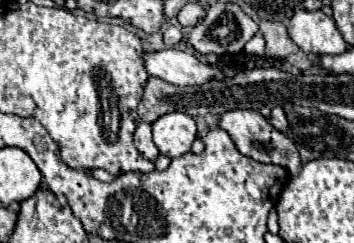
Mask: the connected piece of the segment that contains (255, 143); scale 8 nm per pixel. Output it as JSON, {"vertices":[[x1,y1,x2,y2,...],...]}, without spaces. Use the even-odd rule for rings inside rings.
{"vertices":[[236,109,236,111,226,111,220,115,220,127,232,137,236,149,246,155,252,157,254,161,260,163,274,163,280,165,284,169,290,171,290,175,300,173,300,157,298,157,298,149,296,145,284,135,280,133,266,117,262,117,260,111,252,111,252,109]]}

